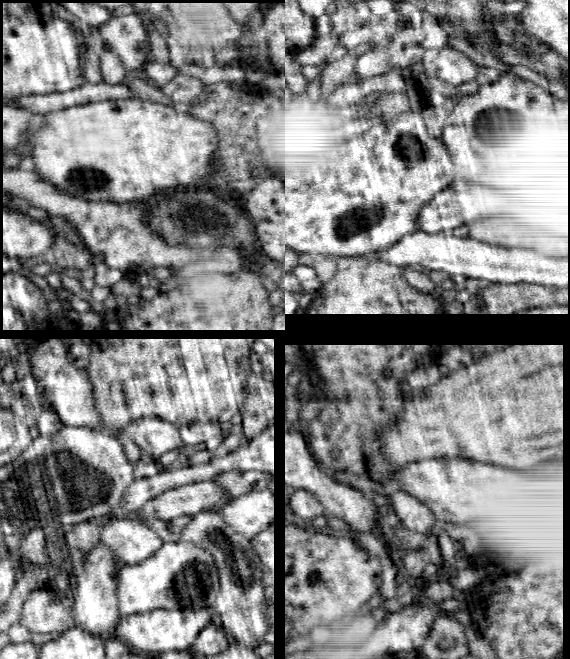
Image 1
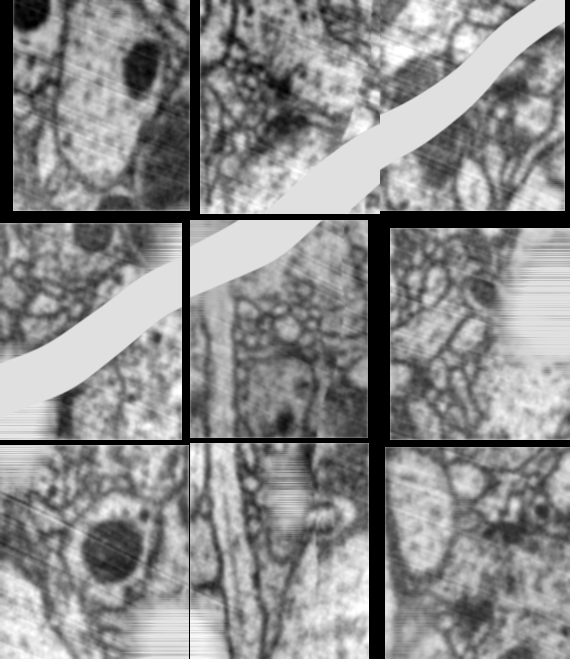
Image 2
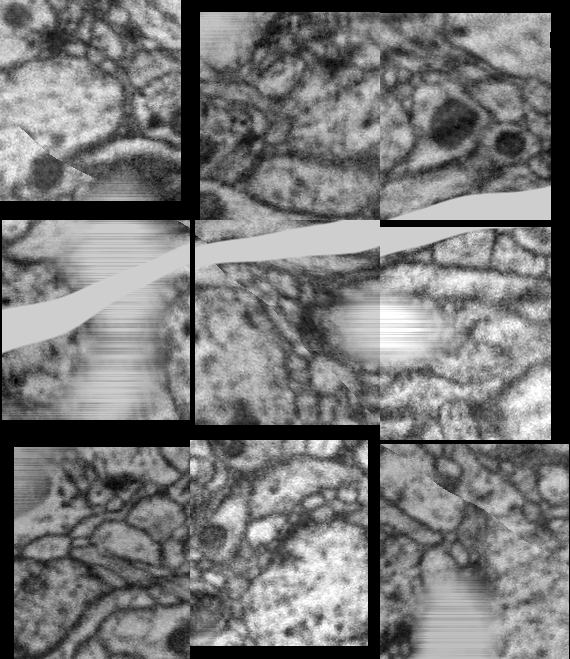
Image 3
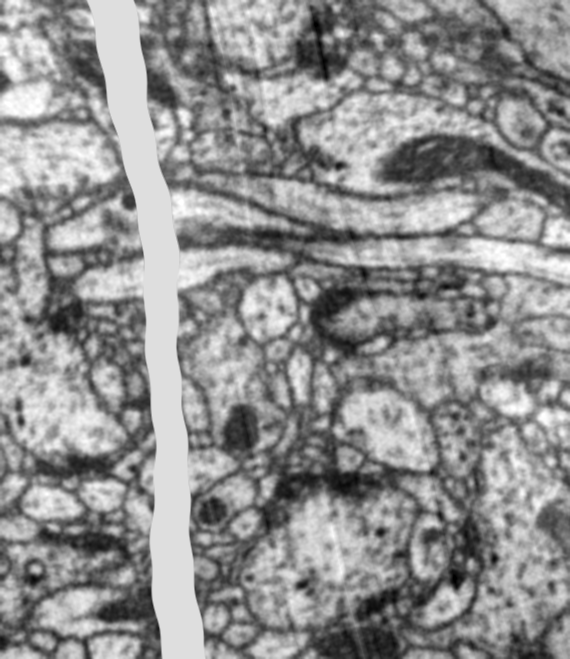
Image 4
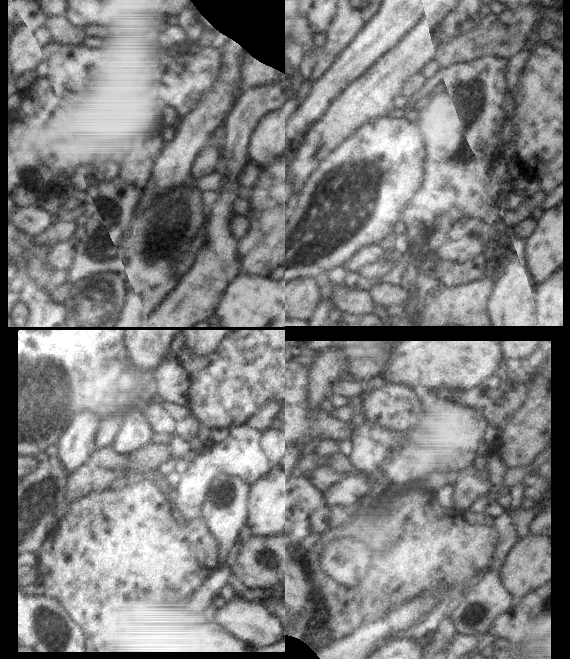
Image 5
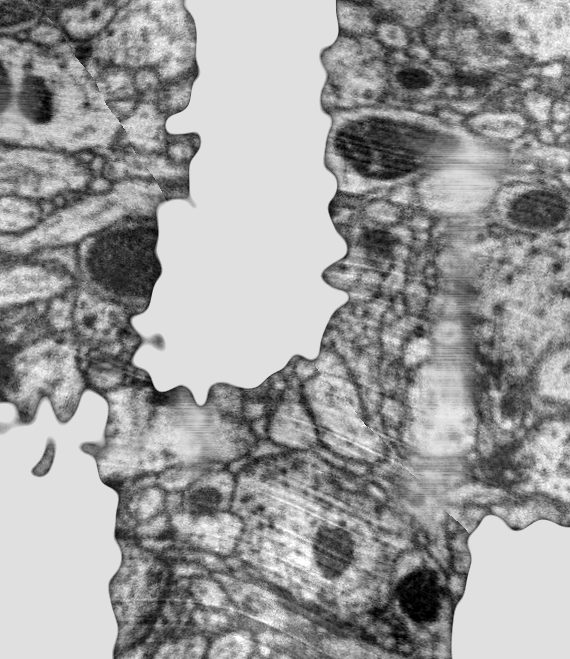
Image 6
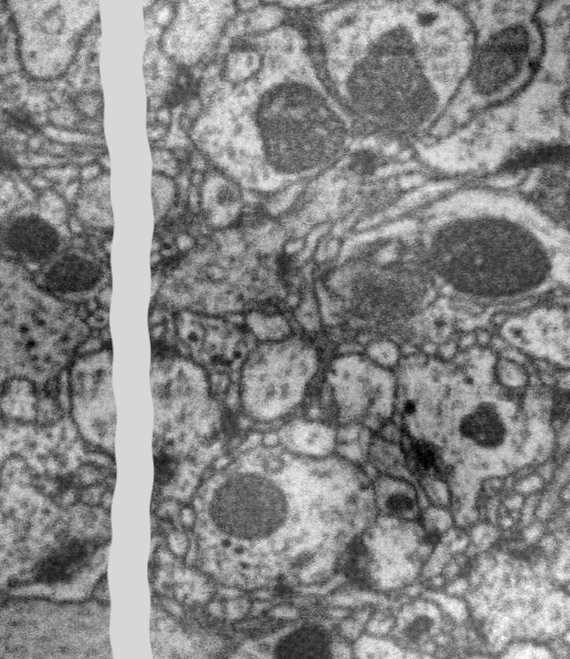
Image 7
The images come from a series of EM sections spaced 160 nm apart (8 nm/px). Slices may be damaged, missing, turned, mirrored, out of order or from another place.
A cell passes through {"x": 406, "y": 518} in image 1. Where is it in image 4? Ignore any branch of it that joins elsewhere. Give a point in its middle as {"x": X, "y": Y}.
{"x": 431, "y": 552}

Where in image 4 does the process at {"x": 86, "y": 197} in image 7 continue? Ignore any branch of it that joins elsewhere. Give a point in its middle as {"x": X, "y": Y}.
{"x": 510, "y": 218}

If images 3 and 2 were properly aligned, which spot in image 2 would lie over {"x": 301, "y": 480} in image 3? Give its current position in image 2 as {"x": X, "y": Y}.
{"x": 418, "y": 360}

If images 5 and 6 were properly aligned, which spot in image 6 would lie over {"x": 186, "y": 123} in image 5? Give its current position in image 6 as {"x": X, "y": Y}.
{"x": 49, "y": 291}

